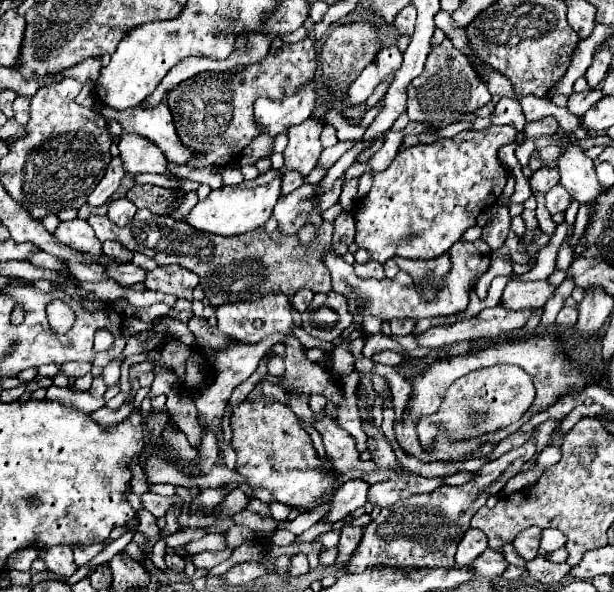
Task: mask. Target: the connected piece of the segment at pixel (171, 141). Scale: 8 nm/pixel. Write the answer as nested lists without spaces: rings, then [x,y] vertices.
[[[160,103],[158,107],[152,107],[152,109],[134,107],[128,111],[114,111],[114,109],[104,107],[102,115],[108,121],[112,121],[112,119],[120,121],[124,127],[124,133],[134,131],[134,133],[140,133],[142,137],[148,137],[150,141],[154,141],[170,163],[186,165],[192,157],[198,157],[198,151],[188,149],[176,135],[176,127],[174,127],[170,109],[164,103]]]

